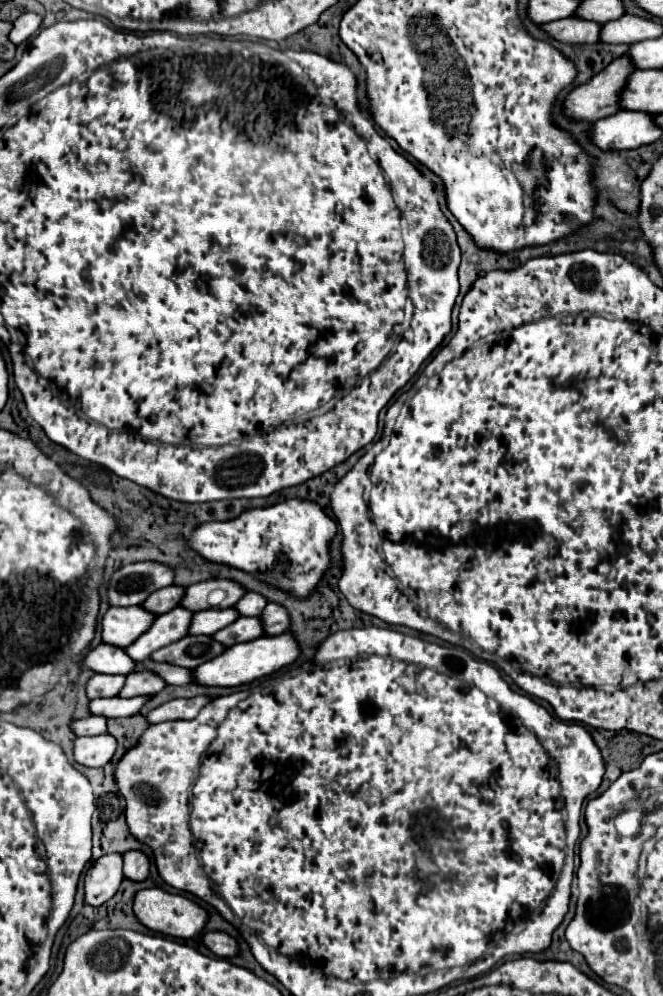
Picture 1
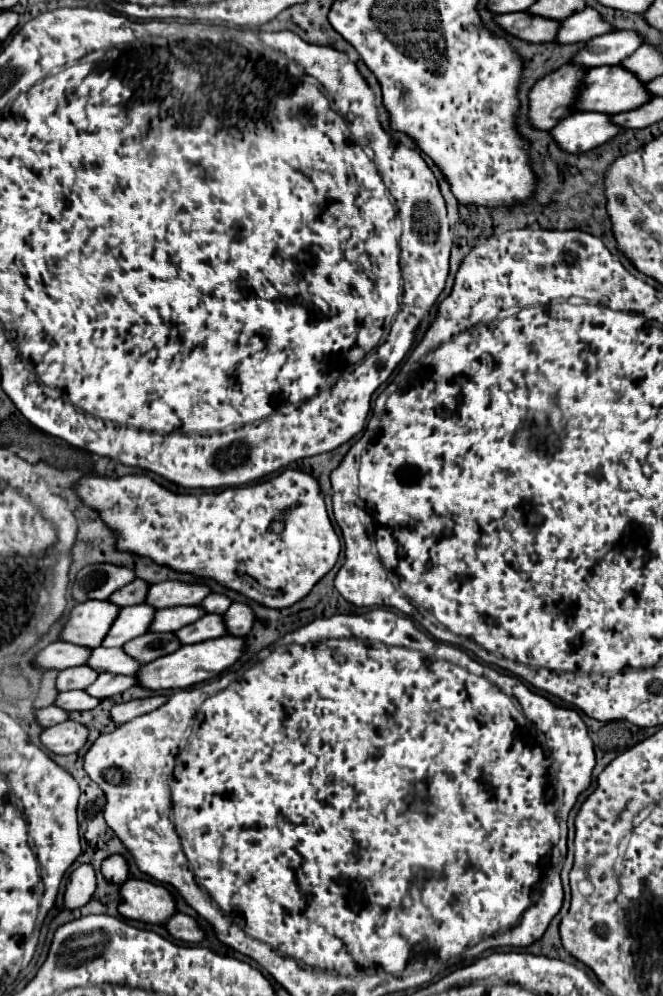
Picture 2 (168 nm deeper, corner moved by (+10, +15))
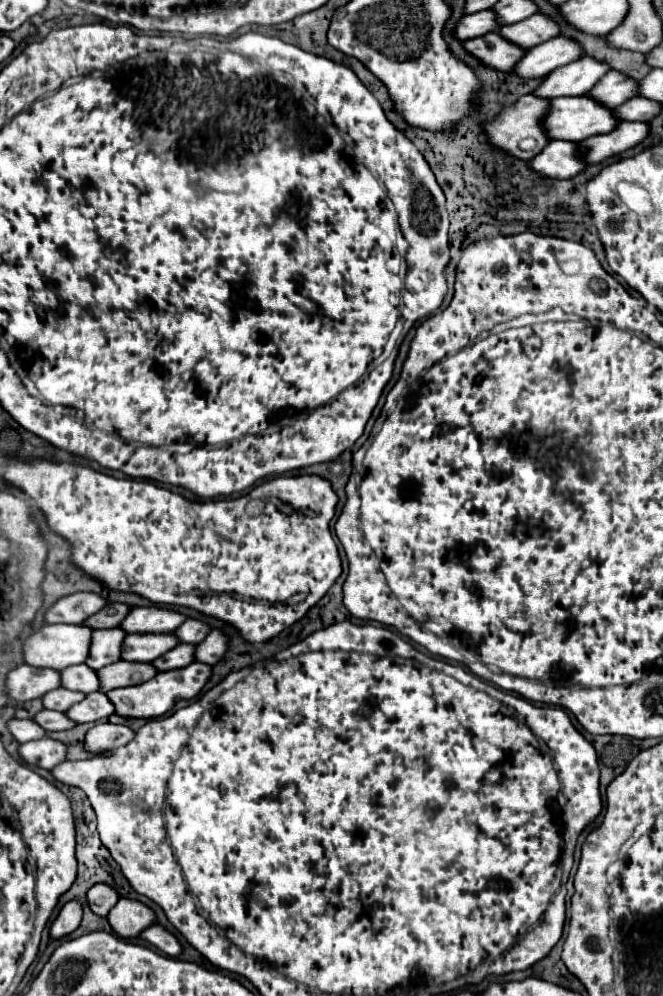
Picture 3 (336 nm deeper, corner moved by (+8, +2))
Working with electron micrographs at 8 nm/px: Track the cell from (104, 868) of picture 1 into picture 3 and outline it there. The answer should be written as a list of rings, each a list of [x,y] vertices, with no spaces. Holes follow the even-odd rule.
[[[75,900],[67,902],[67,904],[61,908],[59,916],[53,920],[51,928],[49,928],[49,936],[51,936],[51,940],[59,940],[59,938],[71,934],[71,932],[79,926],[81,916],[83,916],[81,904],[75,902]]]

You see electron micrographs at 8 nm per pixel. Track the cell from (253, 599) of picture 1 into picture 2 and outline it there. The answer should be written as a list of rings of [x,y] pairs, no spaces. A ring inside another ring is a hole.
[[[211,593],[209,597],[205,597],[205,601],[201,601],[201,607],[205,607],[207,613],[219,613],[219,615],[223,615],[225,609],[229,609],[231,603],[233,601],[227,595],[223,595],[223,593]]]

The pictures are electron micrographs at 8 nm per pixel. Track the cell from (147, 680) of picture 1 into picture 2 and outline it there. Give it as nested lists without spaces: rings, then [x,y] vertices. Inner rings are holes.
[[[101,673],[97,677],[97,681],[93,685],[89,685],[85,691],[93,697],[105,699],[105,697],[113,697],[117,693],[123,693],[125,689],[137,685],[137,677],[121,677],[121,675],[113,675],[113,673]]]

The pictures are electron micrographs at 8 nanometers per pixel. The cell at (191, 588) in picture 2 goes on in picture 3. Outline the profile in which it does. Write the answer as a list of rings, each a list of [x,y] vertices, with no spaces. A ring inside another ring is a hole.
[[[149,606],[149,608],[131,608],[127,618],[119,624],[127,634],[167,634],[175,632],[185,622],[185,616],[173,610]]]

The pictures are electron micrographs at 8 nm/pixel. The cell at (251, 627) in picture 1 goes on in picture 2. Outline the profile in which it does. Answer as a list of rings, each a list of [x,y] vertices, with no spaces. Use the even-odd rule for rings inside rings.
[[[207,613],[199,621],[179,629],[177,637],[181,639],[183,645],[189,645],[189,643],[201,643],[201,641],[207,641],[207,639],[215,639],[215,637],[227,635],[225,633],[225,621],[221,621],[221,617],[223,615]]]

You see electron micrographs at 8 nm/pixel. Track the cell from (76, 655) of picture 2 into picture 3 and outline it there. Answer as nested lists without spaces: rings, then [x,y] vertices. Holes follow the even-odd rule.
[[[17,666],[5,678],[5,694],[9,700],[23,704],[41,698],[49,690],[59,688],[59,672],[33,666]]]

